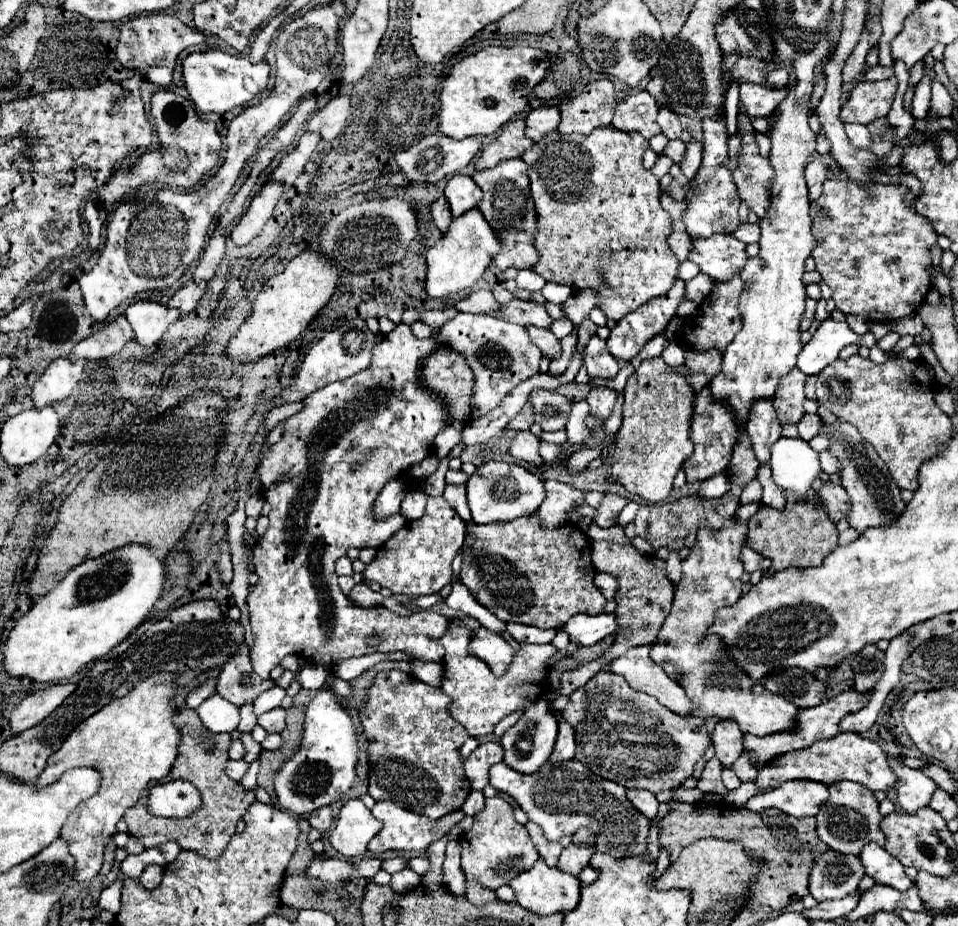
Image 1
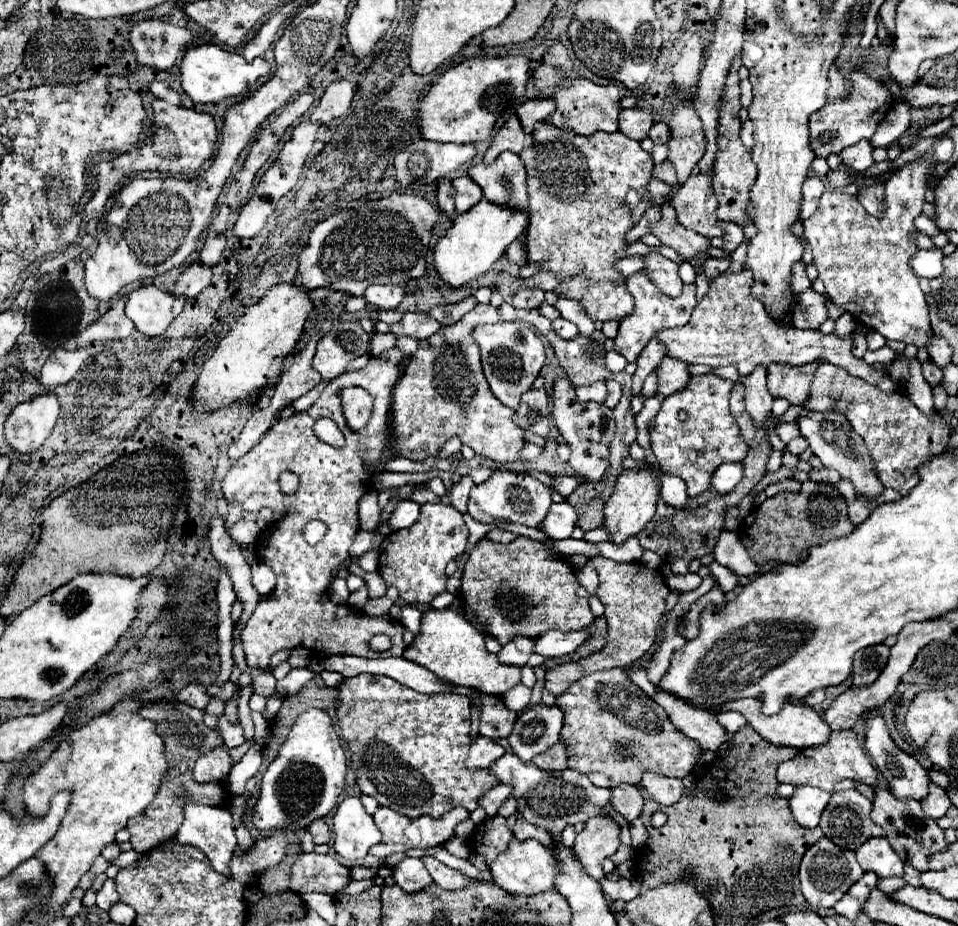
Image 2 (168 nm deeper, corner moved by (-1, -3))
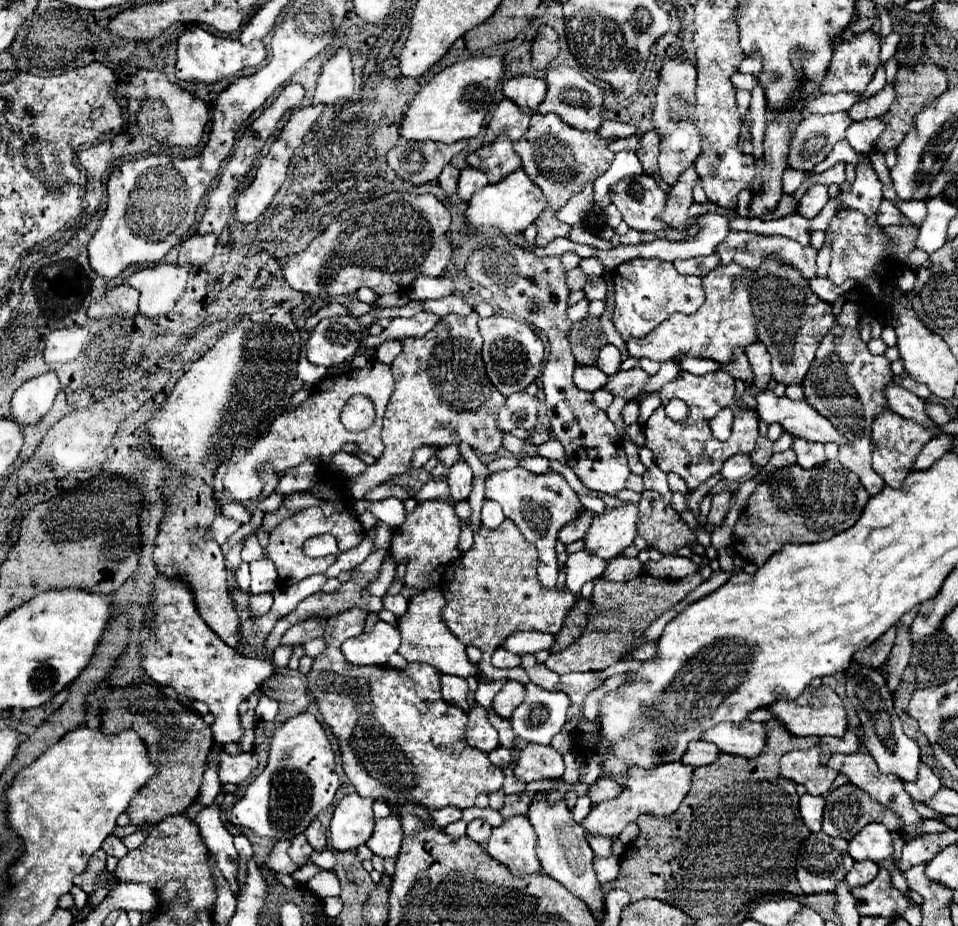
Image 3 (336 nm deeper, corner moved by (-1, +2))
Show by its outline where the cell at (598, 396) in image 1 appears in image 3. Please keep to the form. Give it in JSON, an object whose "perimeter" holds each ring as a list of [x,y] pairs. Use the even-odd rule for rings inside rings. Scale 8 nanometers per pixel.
{"perimeter":[[[577,366],[573,380],[575,380],[577,388],[581,388],[585,392],[595,392],[607,384],[609,376],[603,374],[597,366]]]}

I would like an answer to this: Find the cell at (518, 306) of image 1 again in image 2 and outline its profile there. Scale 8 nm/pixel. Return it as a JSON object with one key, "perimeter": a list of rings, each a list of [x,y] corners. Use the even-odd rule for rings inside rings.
{"perimeter":[[[479,303],[455,325],[441,327],[435,335],[419,341],[419,349],[409,357],[393,389],[389,431],[395,455],[425,461],[433,457],[449,437],[459,437],[461,443],[485,459],[501,463],[519,459],[519,451],[525,445],[525,431],[513,423],[513,411],[491,393],[481,369],[479,345],[475,345],[471,337],[477,325],[497,321],[499,309]]]}

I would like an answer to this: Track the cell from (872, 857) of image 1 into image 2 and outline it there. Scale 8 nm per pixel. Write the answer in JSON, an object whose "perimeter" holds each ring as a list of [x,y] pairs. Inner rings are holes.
{"perimeter":[[[873,837],[871,841],[865,841],[865,845],[861,845],[855,853],[863,871],[875,871],[881,879],[903,875],[903,861],[891,849],[885,837]]]}

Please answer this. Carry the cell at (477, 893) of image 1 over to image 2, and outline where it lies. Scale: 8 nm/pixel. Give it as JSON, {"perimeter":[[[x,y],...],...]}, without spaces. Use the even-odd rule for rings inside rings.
{"perimeter":[[[423,857],[423,865],[429,871],[429,875],[433,877],[433,881],[437,885],[441,885],[443,889],[463,889],[469,881],[469,877],[465,877],[461,871],[445,867],[443,863],[439,863],[433,857]]]}

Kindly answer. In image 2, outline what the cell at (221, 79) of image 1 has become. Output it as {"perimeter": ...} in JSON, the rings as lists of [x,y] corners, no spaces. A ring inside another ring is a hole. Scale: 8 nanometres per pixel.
{"perimeter":[[[209,43],[189,47],[183,55],[179,71],[181,71],[181,87],[195,103],[217,103],[225,97],[247,95],[249,91],[253,91],[257,79],[269,75],[271,65],[263,57],[247,63],[239,53],[231,53]]]}

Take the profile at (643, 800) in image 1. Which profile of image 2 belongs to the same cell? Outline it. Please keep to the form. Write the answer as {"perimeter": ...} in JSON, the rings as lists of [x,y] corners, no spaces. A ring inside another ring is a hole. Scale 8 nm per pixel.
{"perimeter":[[[617,785],[611,789],[611,805],[617,809],[627,821],[633,821],[639,817],[643,807],[643,797],[639,787],[635,785]]]}

